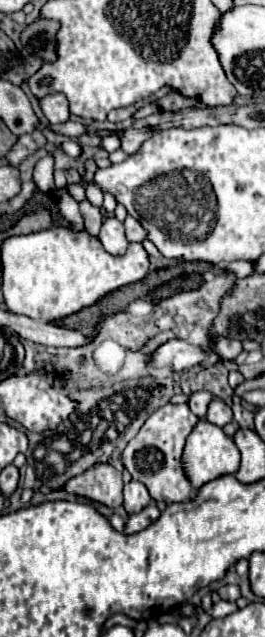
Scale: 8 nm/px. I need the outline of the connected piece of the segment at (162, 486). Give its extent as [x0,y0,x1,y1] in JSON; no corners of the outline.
[122,405,198,503]

